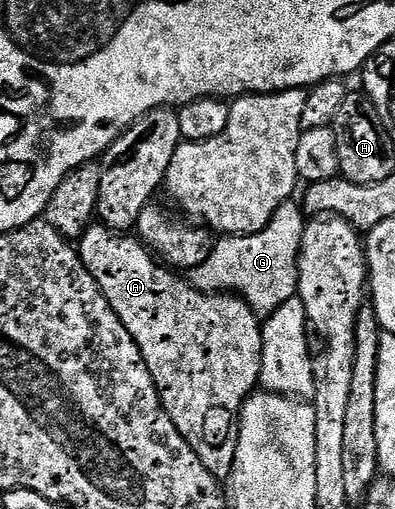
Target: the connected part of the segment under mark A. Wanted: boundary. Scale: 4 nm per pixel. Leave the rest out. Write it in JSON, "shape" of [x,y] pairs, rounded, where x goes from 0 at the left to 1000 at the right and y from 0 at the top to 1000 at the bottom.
{"shape":[[[238,436],[218,448],[215,458],[200,466],[192,491],[210,515],[210,523],[230,538],[230,546],[241,546],[251,570],[271,585],[281,609],[291,609],[301,633],[311,633],[311,640],[322,640],[322,656],[332,656],[332,664],[342,664],[342,680],[352,680],[352,688],[362,695],[362,711],[372,711],[372,727],[392,750],[397,772],[408,784],[408,796],[415,798],[418,811],[433,821],[433,829],[443,829],[443,845],[453,845],[453,853],[476,872],[494,872],[494,876],[504,880],[504,892],[514,892],[514,900],[529,904],[529,884],[524,884],[524,876],[509,868],[509,861],[514,861],[514,825],[519,825],[519,813],[524,813],[524,806],[529,806],[529,786],[575,786],[575,782],[585,782],[585,766],[628,766],[630,772],[638,772],[643,764],[653,760],[661,743],[663,639],[653,615],[643,613],[638,601],[620,595],[620,591],[597,578],[532,578],[509,574],[489,564],[476,548],[458,544],[456,550],[456,546],[448,544],[456,540],[441,538],[425,525],[400,517],[390,497],[380,493],[344,462],[291,456],[281,448],[268,448],[266,442],[253,436]]]}

